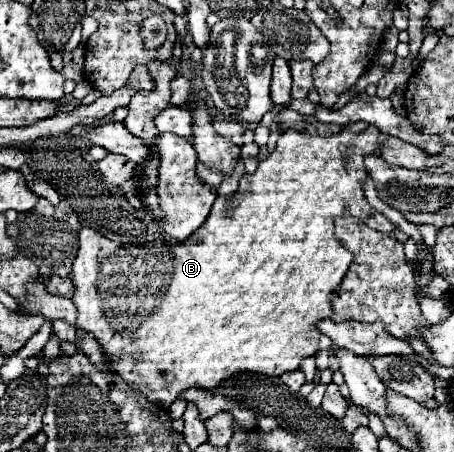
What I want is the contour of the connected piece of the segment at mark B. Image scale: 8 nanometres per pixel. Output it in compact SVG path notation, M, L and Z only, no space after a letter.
M353 122L347 124L341 134L335 134L331 138L323 136L311 136L311 134L299 134L297 130L287 130L279 136L277 148L259 162L259 168L255 174L245 174L239 180L239 188L231 196L219 196L209 212L209 218L193 232L193 238L187 238L185 242L177 242L173 246L173 238L163 236L163 230L157 226L155 216L151 212L145 214L133 214L123 208L123 212L117 210L81 210L77 214L81 222L79 230L79 252L71 268L71 282L75 288L73 304L77 306L77 328L83 332L89 332L95 336L95 340L101 346L101 352L107 362L111 362L111 372L117 372L133 390L145 394L149 402L159 404L163 408L171 406L181 392L187 388L201 388L207 392L215 392L221 388L223 380L229 380L243 372L253 374L267 374L267 376L281 376L283 372L297 370L301 360L305 356L315 356L319 350L319 330L317 322L331 316L331 294L339 286L341 278L345 276L349 264L353 262L353 254L341 246L339 240L333 236L333 216L357 216L370 228L388 233L395 230L395 226L377 210L373 210L363 194L363 182L365 182L365 166L363 158L367 154L373 154L377 150L379 142L379 128L369 122Z

